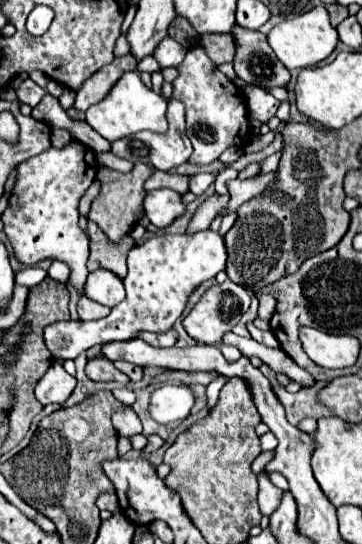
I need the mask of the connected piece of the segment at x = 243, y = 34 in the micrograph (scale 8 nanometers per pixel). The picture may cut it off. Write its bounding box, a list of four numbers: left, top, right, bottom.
[232,25,290,87]

